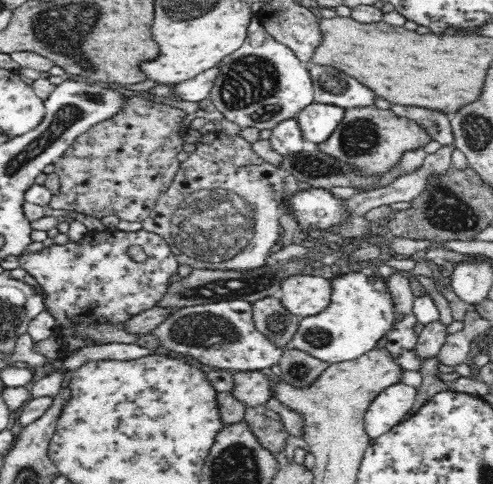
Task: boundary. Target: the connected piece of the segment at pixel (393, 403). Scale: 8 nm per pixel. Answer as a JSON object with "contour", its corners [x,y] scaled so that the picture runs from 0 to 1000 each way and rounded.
{"contour":[[[809,787],[775,806],[753,829],[738,855],[738,878],[753,909],[789,893],[832,855],[844,802]]]}

